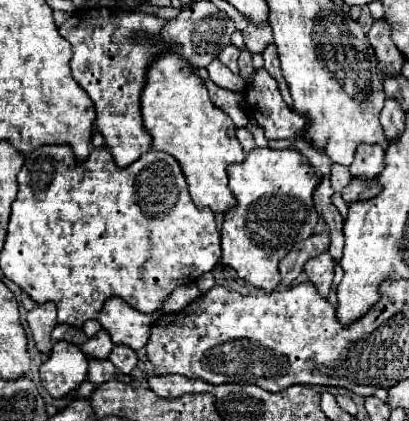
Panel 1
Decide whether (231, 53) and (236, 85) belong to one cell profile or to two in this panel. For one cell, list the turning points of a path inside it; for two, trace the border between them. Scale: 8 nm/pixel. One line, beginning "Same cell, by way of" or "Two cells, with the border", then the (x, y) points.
Two cells, with the border (218, 58), (232, 73), (240, 76)

